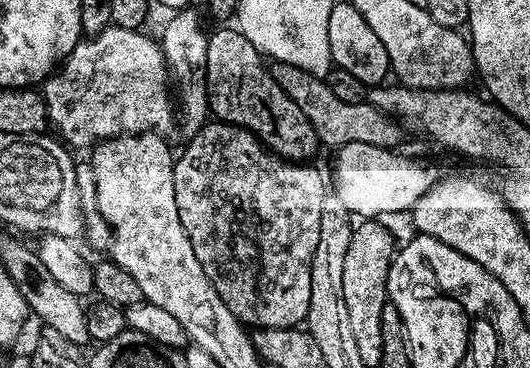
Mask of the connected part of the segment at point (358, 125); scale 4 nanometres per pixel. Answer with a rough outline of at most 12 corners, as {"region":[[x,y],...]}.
{"region":[[274,63],[319,144],[397,148],[403,124],[370,102],[345,104],[326,81]]}

